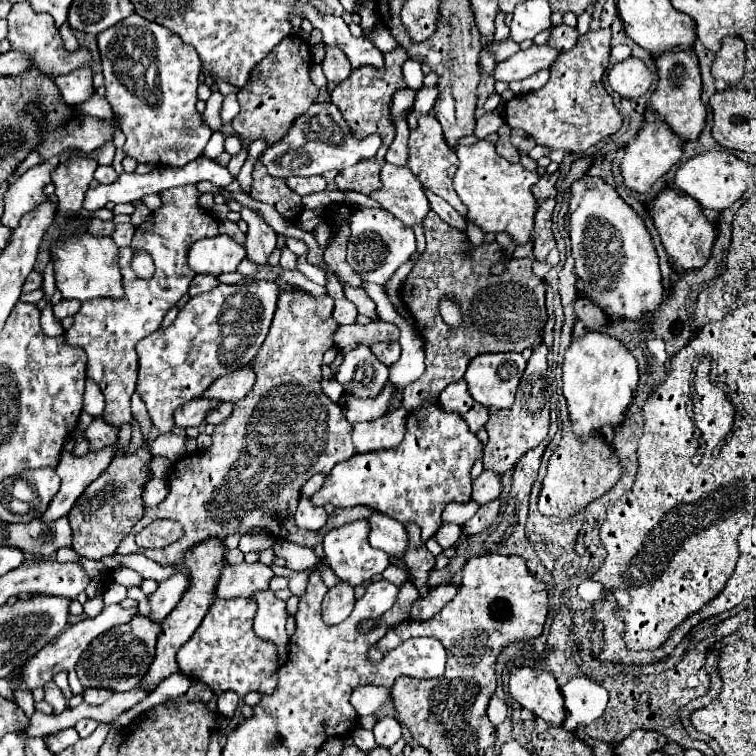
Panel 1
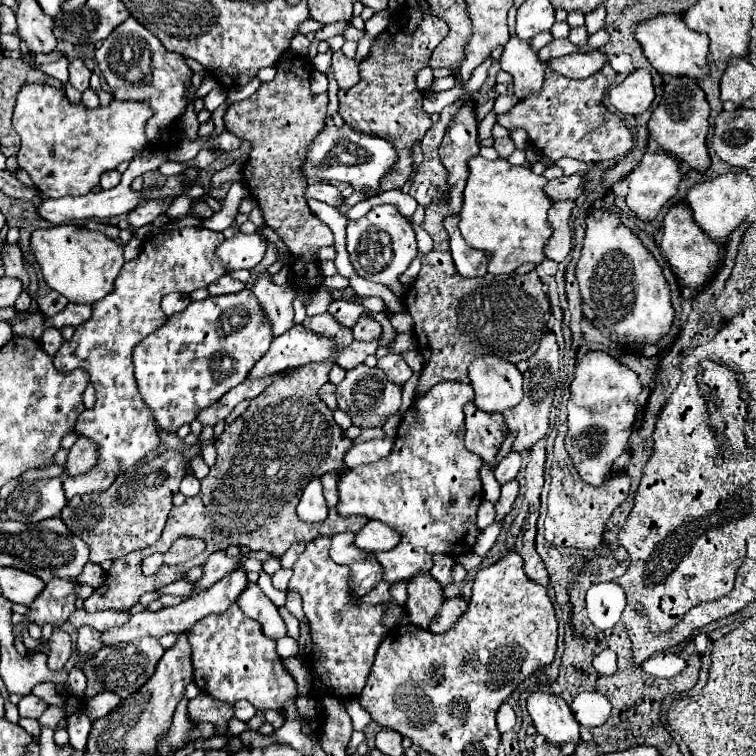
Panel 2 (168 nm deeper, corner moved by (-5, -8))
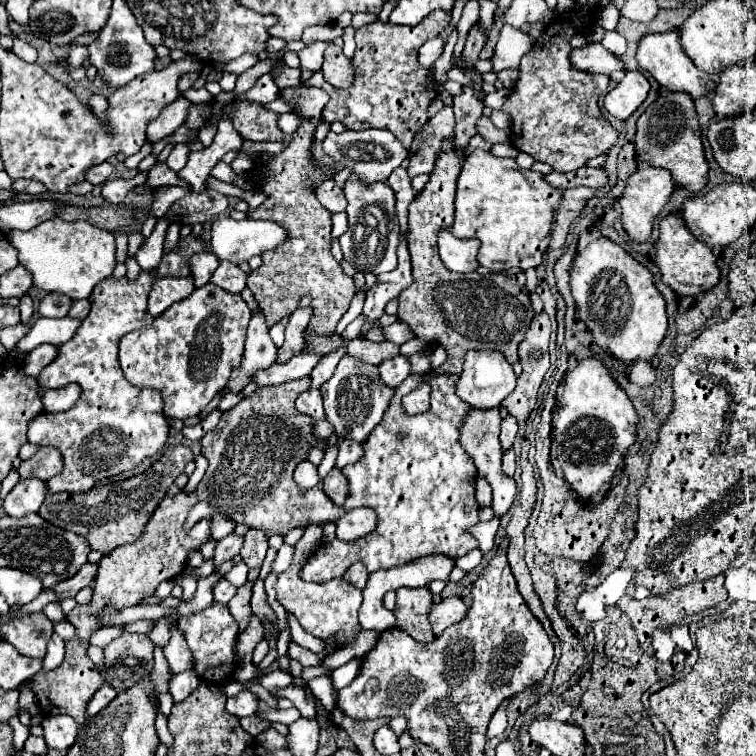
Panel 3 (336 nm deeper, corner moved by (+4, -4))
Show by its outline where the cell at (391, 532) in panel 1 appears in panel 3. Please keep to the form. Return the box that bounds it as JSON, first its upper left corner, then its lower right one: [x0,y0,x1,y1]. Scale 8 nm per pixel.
[335,507,377,541]

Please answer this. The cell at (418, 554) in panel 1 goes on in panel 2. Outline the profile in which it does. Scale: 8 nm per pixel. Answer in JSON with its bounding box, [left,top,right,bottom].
[406,573,444,629]

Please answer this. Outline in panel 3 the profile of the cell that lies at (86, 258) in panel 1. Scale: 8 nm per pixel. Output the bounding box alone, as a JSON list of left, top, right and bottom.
[9,217,115,299]

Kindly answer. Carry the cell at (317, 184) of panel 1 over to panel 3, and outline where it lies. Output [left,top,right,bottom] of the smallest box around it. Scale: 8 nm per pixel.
[317,179,347,213]

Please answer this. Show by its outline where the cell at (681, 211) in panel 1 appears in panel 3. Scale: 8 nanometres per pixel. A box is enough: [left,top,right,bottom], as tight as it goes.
[655,215,719,295]

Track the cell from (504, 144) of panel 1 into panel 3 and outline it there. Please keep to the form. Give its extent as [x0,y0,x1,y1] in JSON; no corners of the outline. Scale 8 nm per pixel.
[477,117,509,143]

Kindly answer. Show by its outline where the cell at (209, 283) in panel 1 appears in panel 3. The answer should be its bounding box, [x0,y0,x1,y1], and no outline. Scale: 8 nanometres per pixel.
[211,261,247,293]

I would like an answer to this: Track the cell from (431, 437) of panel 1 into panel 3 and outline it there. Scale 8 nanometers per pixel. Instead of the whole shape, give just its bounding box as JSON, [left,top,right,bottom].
[301,373,479,583]

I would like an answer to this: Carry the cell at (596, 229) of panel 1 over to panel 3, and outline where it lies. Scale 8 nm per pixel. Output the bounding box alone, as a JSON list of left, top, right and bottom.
[571,237,667,361]

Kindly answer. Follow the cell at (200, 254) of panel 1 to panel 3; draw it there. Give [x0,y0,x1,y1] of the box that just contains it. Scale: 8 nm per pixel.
[211,217,287,263]

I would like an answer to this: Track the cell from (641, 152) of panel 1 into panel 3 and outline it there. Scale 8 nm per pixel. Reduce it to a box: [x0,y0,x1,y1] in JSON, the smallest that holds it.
[619,167,675,243]

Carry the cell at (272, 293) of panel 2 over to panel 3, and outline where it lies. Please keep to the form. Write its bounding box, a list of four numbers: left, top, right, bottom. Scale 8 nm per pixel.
[200,313,277,420]

